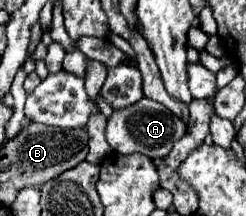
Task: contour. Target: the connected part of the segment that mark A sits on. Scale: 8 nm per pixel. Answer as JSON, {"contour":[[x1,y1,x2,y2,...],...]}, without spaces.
{"contour":[[142,97,138,103,132,103,128,107,114,109,106,121,106,141,112,147,112,151,124,153,124,155,142,153,150,159,160,159,168,155,168,151,184,135,184,131,186,131,186,125,180,117,170,113,158,101,152,101,146,97]]}

